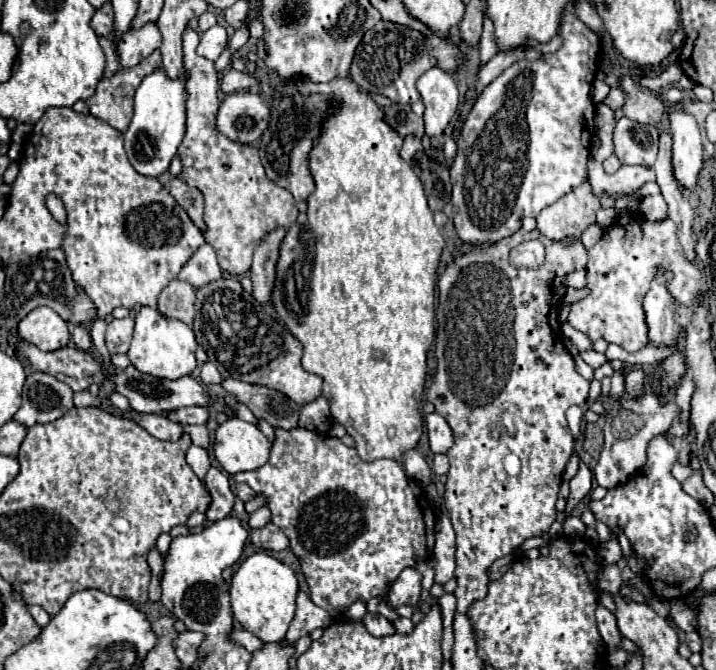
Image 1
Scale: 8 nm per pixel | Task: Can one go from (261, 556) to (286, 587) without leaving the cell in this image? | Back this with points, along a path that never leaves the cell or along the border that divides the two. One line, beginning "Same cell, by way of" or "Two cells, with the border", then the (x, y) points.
Same cell, by way of (272, 579)

